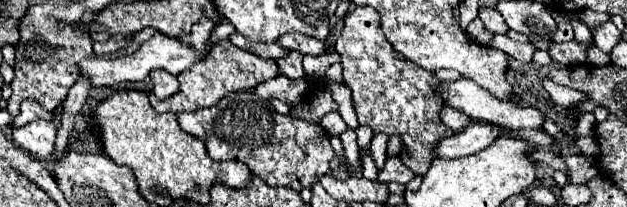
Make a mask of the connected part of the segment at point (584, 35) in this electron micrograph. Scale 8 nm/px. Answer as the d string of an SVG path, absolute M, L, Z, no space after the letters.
M571 22L575 28L575 42L583 42L583 44L591 44L591 34L589 28L581 22Z

